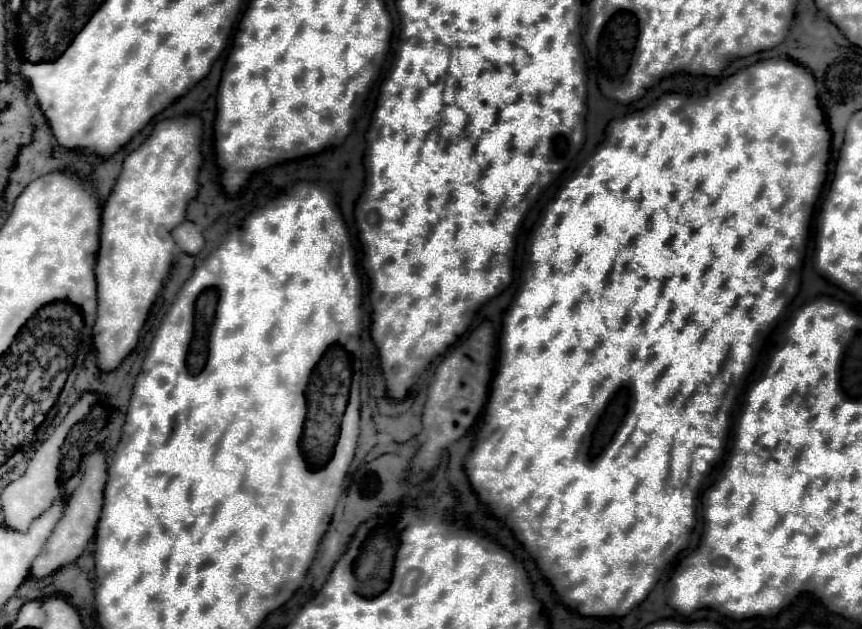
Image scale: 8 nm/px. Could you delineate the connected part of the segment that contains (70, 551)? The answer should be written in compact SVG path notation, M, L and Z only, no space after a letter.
M98 449L96 455L92 455L92 459L88 461L88 471L84 473L84 479L80 481L80 485L76 487L76 491L68 497L66 501L66 511L62 515L62 519L58 521L58 525L54 527L52 535L48 537L44 549L40 551L40 555L34 559L32 569L30 569L30 577L42 579L48 577L50 573L54 573L56 569L60 569L62 565L74 563L82 551L86 549L88 541L94 537L96 533L96 525L100 521L100 513L102 513L102 499L104 499L104 485L108 481L108 473L106 473L108 465L106 465L106 457L104 451Z

